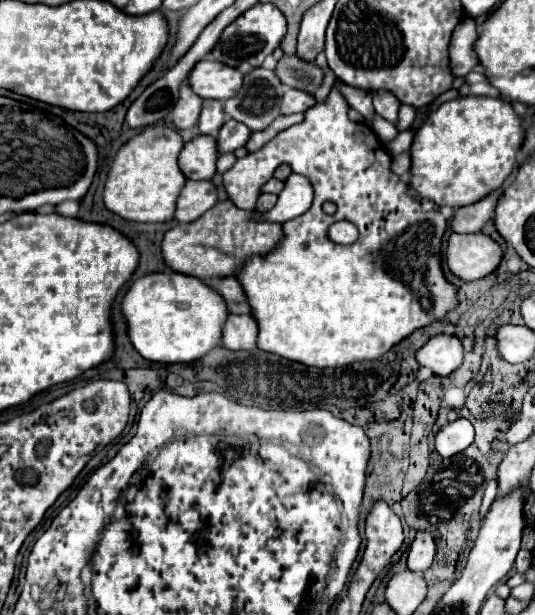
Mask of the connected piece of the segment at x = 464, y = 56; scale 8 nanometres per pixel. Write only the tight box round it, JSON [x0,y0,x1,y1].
[448,16,478,78]

